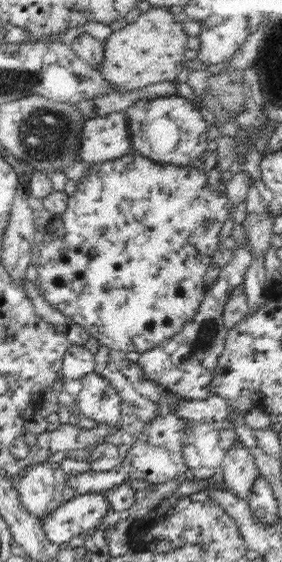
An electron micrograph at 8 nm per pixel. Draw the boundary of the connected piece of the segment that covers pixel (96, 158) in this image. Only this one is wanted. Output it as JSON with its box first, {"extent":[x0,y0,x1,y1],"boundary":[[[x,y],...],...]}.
{"extent":[78,112,130,167],"boundary":[[[126,112],[86,120],[78,146],[79,167],[114,160],[130,152],[126,121]]]}

